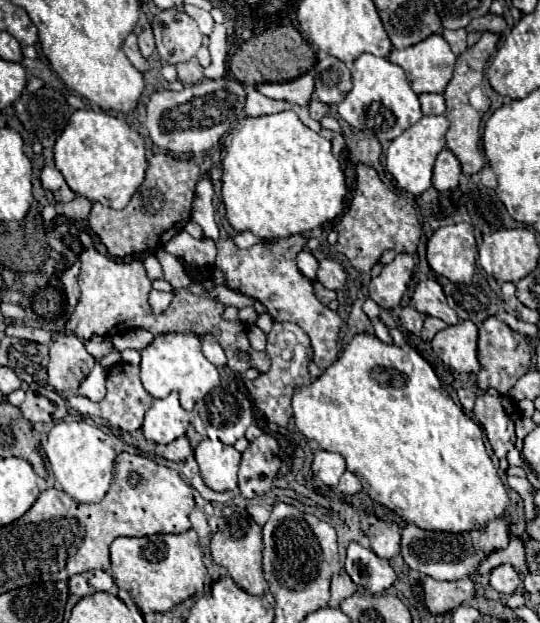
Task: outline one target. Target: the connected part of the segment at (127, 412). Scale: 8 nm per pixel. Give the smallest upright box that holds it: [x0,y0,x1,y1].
[69,363,153,431]

